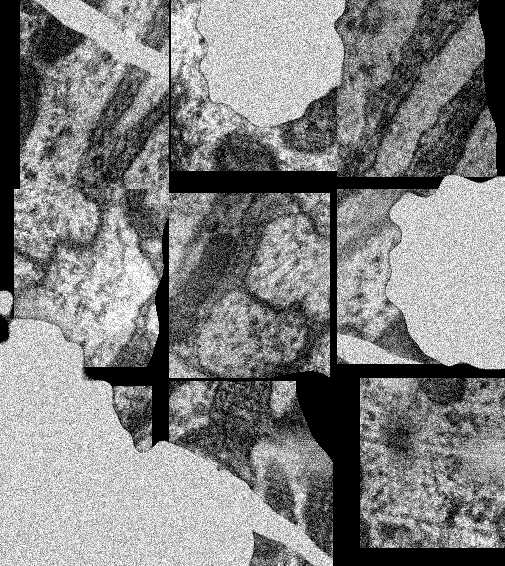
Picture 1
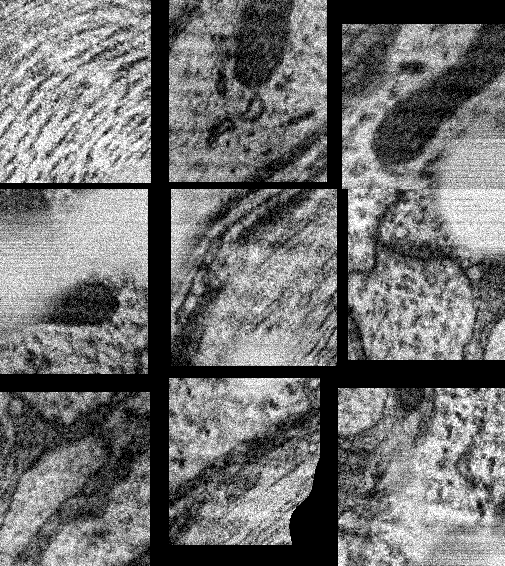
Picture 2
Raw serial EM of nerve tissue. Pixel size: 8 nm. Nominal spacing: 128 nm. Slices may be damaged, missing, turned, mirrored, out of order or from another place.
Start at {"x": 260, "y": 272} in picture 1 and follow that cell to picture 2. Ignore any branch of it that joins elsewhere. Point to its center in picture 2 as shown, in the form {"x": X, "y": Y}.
{"x": 425, "y": 219}

